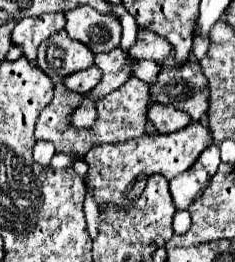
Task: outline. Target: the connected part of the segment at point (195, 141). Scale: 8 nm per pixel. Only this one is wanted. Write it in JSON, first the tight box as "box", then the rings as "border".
{"box":[85,121,213,209],"border":[[[191,121],[185,129],[175,131],[175,133],[153,133],[153,135],[143,135],[139,139],[129,139],[123,143],[107,143],[107,145],[97,145],[85,155],[85,163],[89,165],[87,171],[87,187],[93,193],[93,199],[103,205],[111,203],[119,209],[127,209],[129,203],[125,201],[125,187],[133,183],[141,175],[155,175],[163,171],[167,179],[173,179],[175,175],[187,171],[201,151],[213,143],[211,131],[207,125],[199,121]]]}

